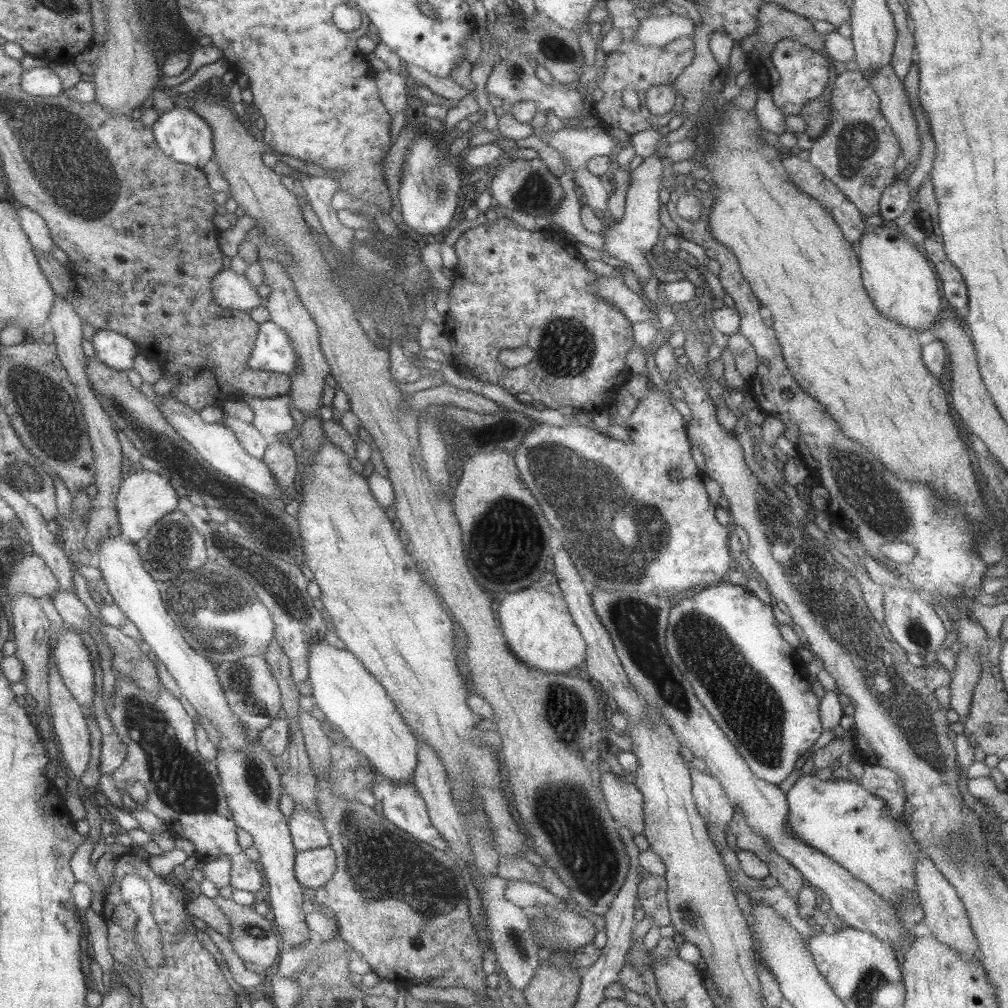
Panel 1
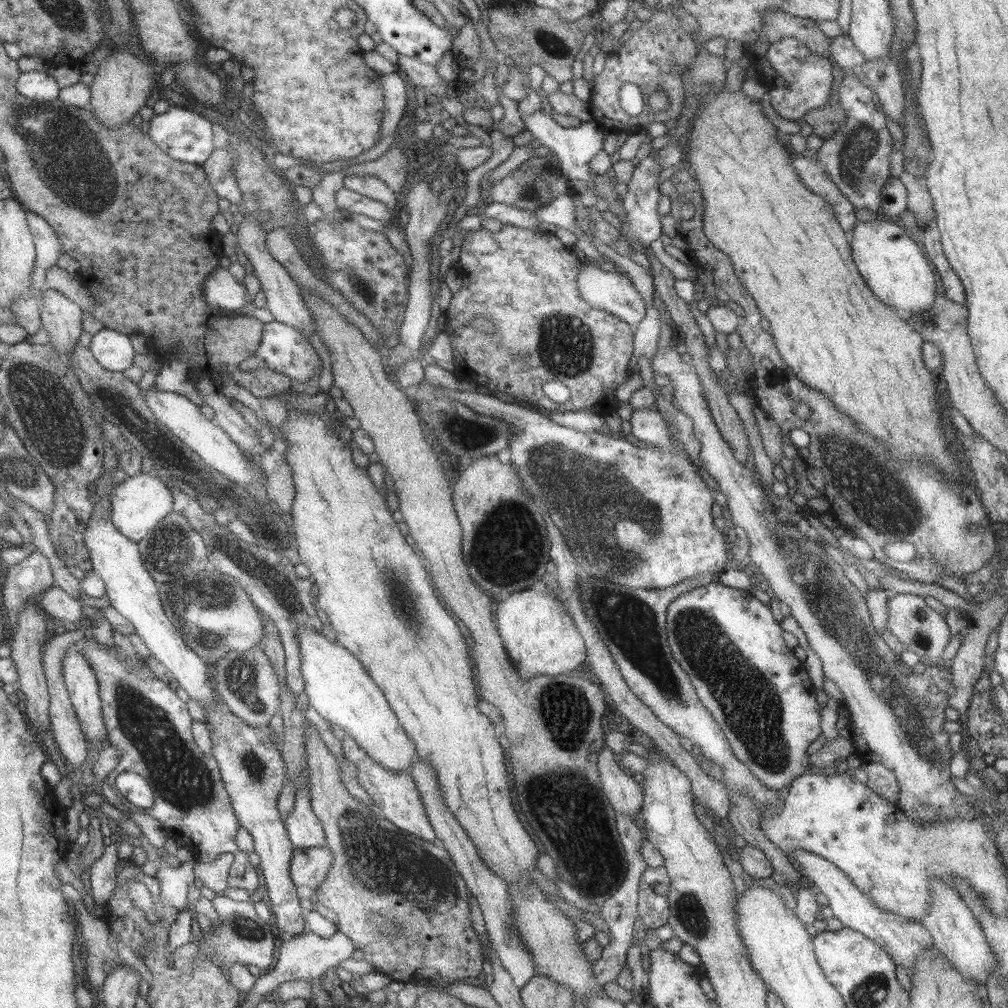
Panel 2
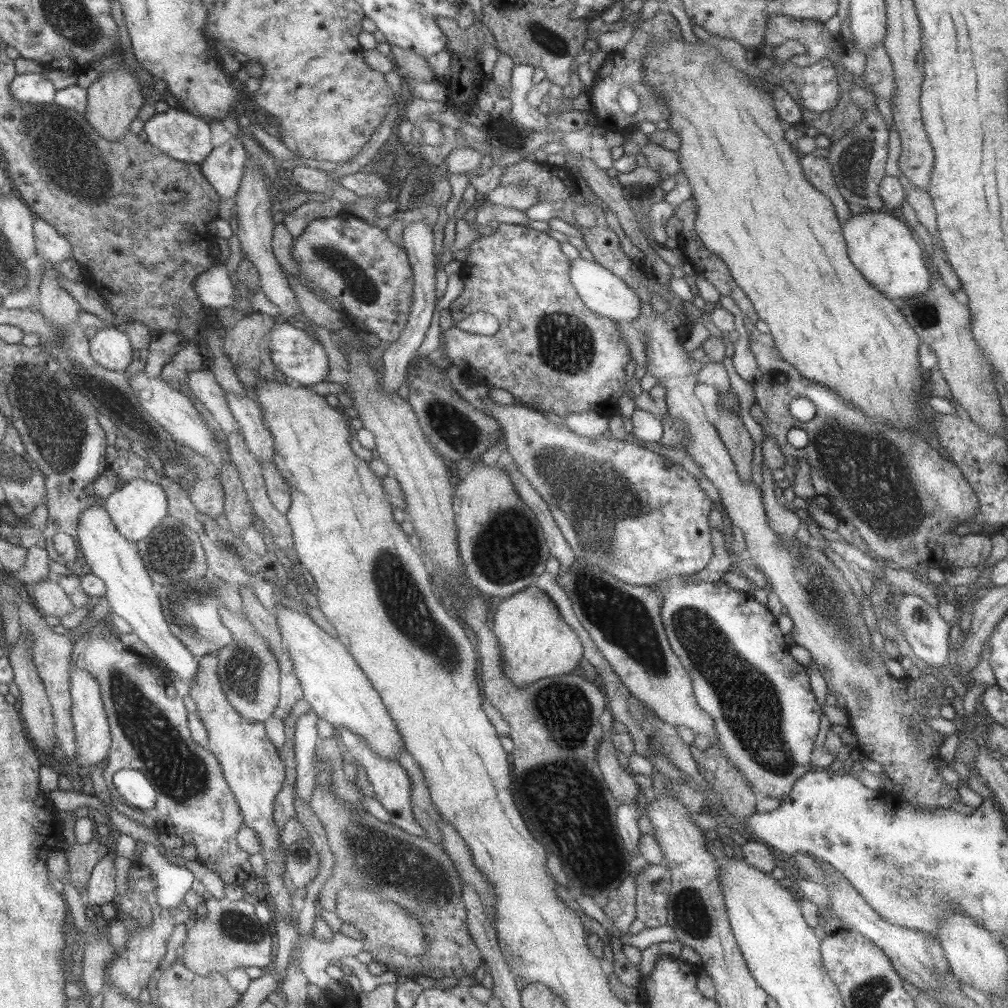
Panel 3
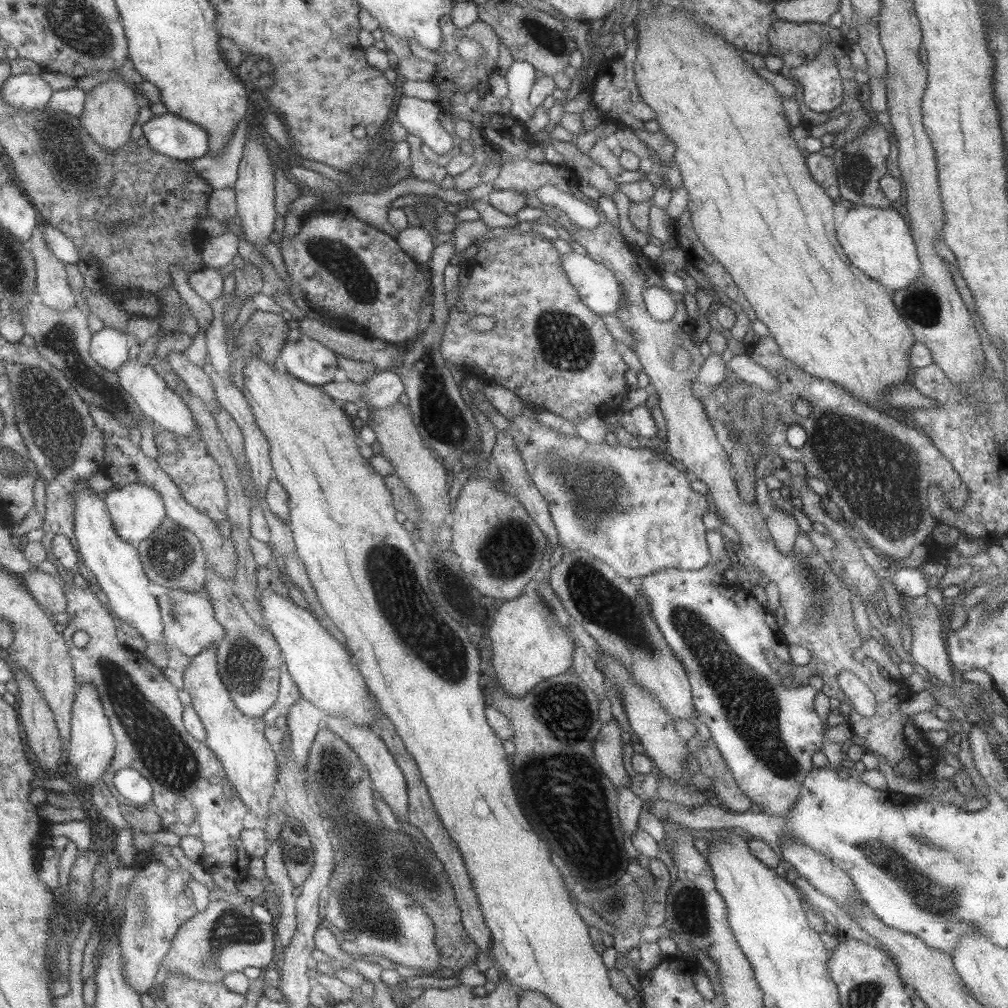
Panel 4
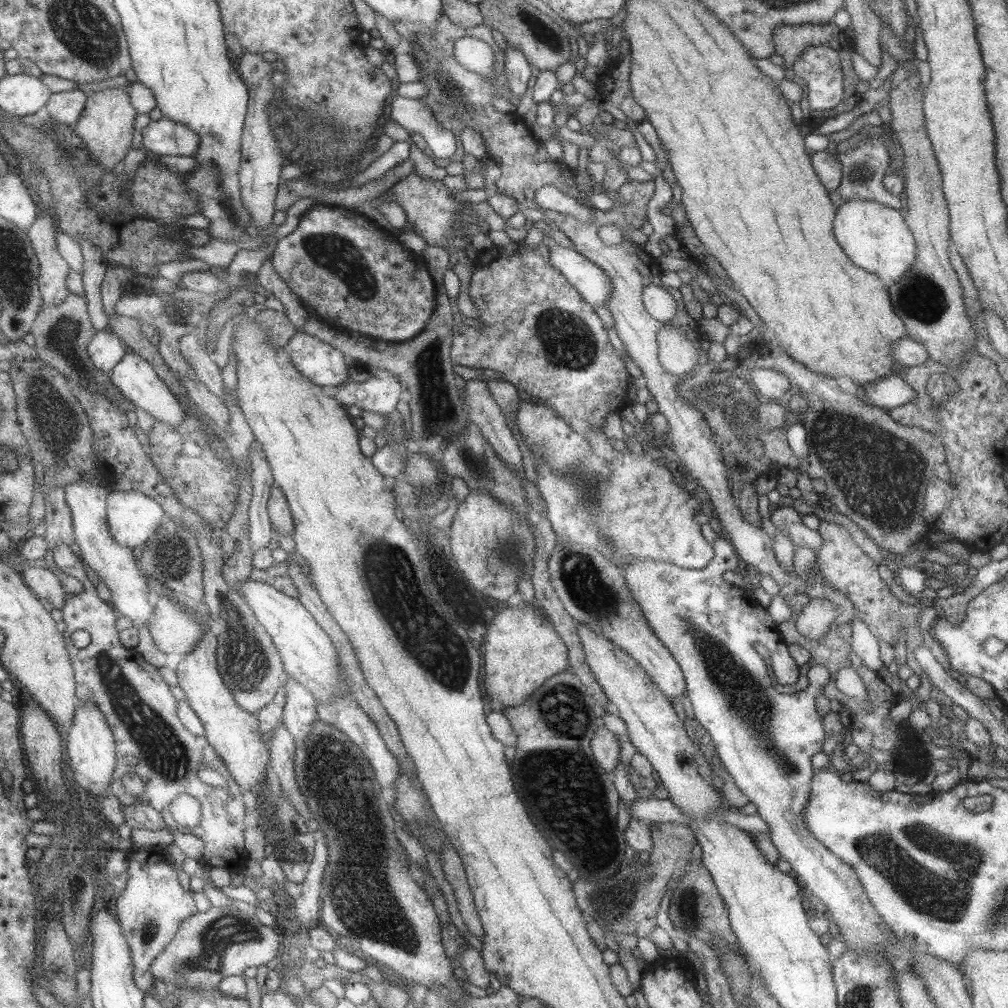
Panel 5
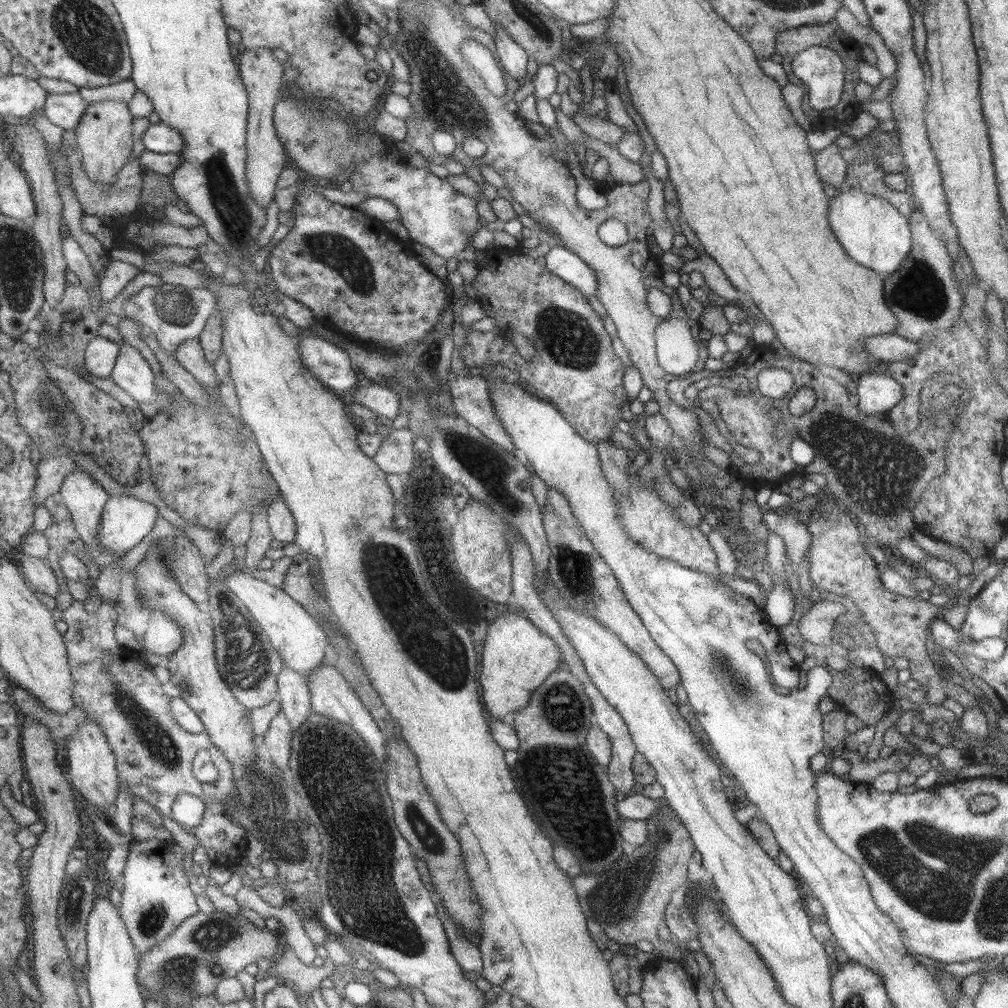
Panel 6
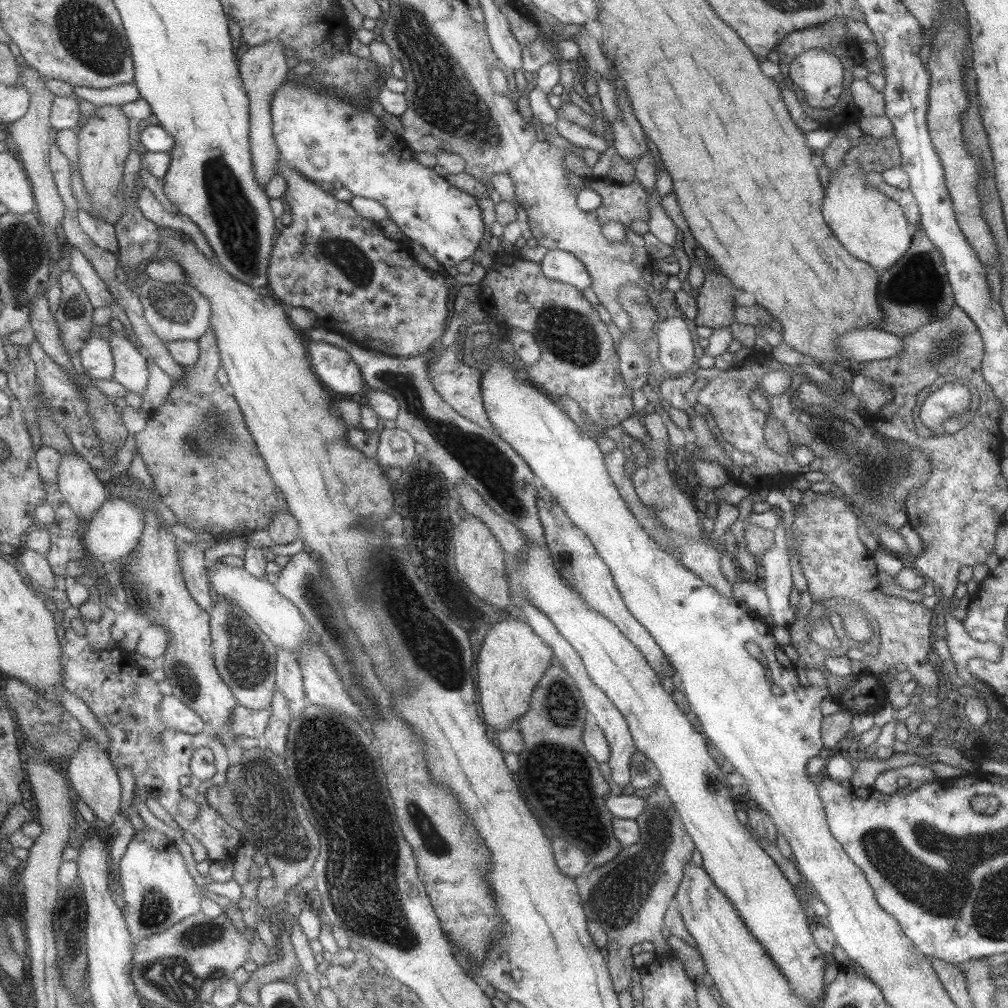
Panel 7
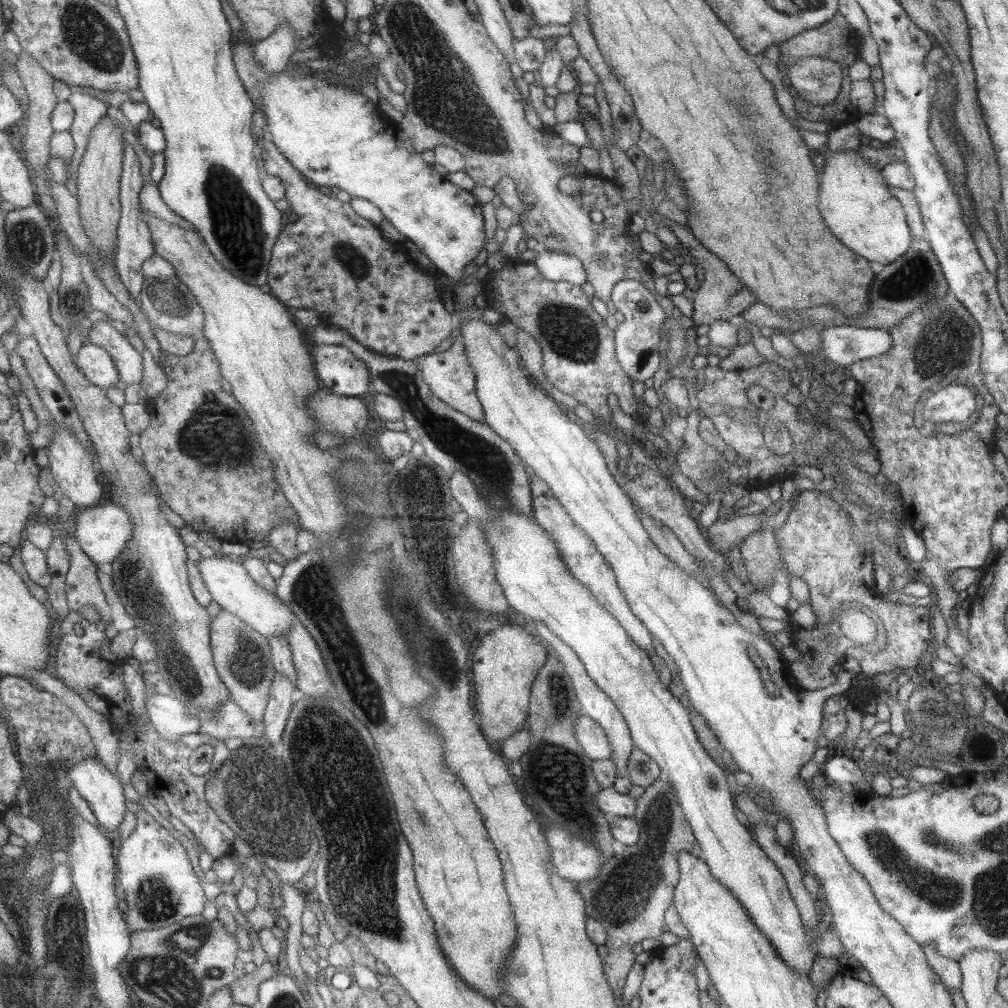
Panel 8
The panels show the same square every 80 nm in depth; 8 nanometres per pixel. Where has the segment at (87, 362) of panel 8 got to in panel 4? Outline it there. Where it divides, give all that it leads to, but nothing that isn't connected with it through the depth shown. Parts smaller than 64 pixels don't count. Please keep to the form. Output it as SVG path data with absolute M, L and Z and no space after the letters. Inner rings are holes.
M105 326L92 336L90 354L108 371L116 371L129 361L130 342L127 334Z

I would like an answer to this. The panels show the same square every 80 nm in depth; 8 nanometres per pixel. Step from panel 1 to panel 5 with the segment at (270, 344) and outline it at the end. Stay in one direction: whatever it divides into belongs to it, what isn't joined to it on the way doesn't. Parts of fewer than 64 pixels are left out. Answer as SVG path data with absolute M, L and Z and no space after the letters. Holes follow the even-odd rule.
M297 329L285 349L300 374L326 391L350 380L343 354L313 336Z

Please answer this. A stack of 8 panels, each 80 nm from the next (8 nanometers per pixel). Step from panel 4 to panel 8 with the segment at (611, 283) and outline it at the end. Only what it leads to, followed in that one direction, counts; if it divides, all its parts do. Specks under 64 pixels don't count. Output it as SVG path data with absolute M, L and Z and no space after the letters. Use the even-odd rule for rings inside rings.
M538 248L538 254L531 262L539 275L549 281L565 281L576 287L587 280L580 260L561 251Z

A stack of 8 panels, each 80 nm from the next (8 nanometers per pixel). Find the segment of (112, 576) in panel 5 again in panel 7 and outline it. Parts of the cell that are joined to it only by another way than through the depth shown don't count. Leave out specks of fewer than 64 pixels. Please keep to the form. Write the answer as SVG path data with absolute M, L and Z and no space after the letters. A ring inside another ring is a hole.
M79 453L62 454L61 464L58 472L59 491L65 497L65 500L73 507L73 510L80 516L81 530L84 534L91 519L94 518L103 504L109 498L108 488L104 482L97 478L93 465Z

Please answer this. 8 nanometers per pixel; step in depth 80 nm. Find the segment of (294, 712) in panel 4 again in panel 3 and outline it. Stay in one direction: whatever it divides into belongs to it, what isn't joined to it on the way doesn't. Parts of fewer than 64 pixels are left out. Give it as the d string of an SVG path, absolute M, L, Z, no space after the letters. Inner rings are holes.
M311 711L301 714L295 720L293 751L296 764L295 790L297 796L309 803L315 785L316 772L314 769L313 752L318 746L319 738L316 725L318 717Z

